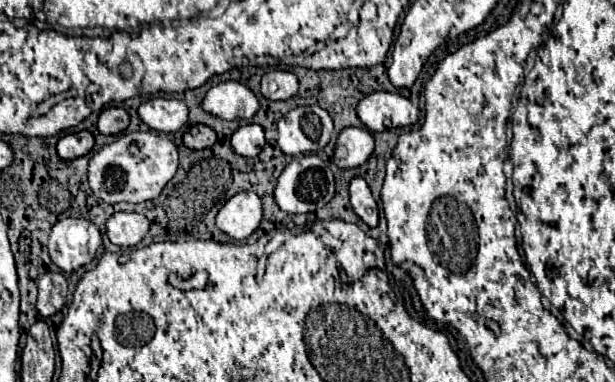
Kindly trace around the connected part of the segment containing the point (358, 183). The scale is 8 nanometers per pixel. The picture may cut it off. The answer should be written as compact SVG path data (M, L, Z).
M355 176L351 180L349 194L351 194L351 206L353 206L355 214L361 216L361 220L369 228L375 228L377 222L379 222L379 208L377 208L377 202L375 202L367 182L361 176Z

